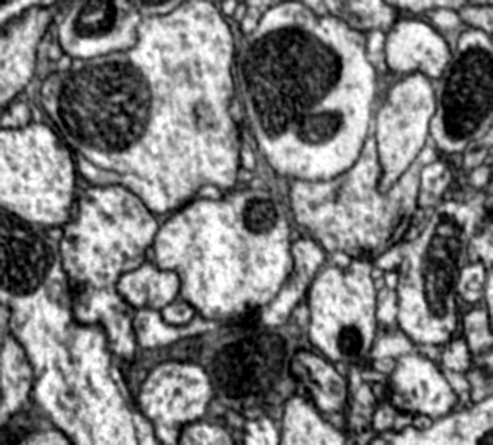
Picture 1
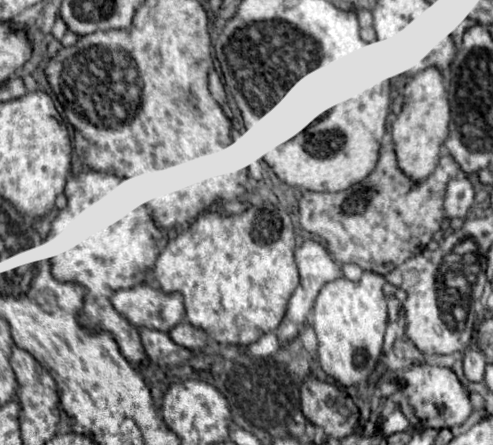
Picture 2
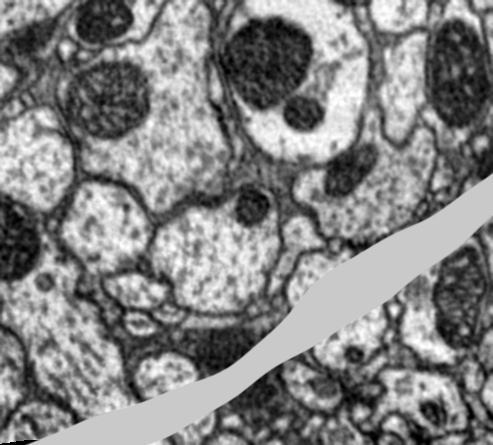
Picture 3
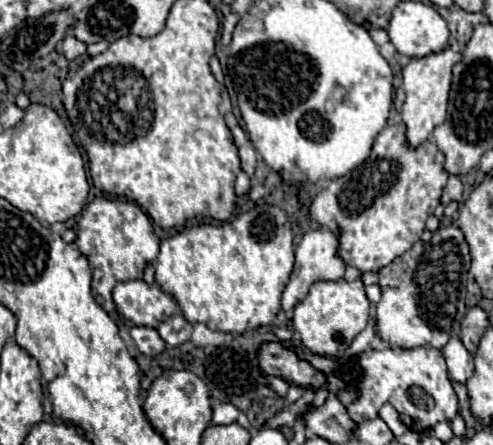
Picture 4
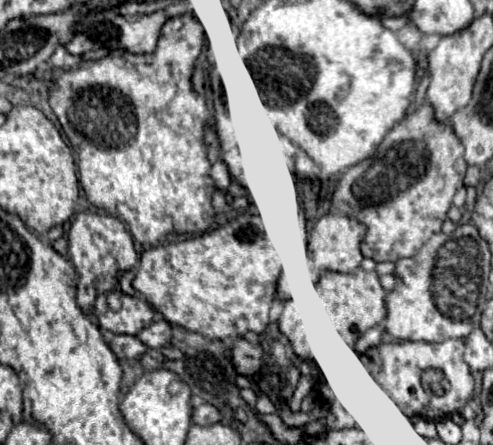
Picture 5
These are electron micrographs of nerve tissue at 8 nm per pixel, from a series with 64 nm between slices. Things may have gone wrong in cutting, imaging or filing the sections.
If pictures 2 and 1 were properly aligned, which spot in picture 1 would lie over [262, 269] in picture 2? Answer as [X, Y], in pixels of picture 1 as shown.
[260, 256]

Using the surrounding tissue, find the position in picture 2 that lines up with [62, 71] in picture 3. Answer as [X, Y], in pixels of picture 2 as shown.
[59, 53]

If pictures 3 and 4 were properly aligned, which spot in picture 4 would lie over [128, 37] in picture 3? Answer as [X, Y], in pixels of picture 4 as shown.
[131, 34]

